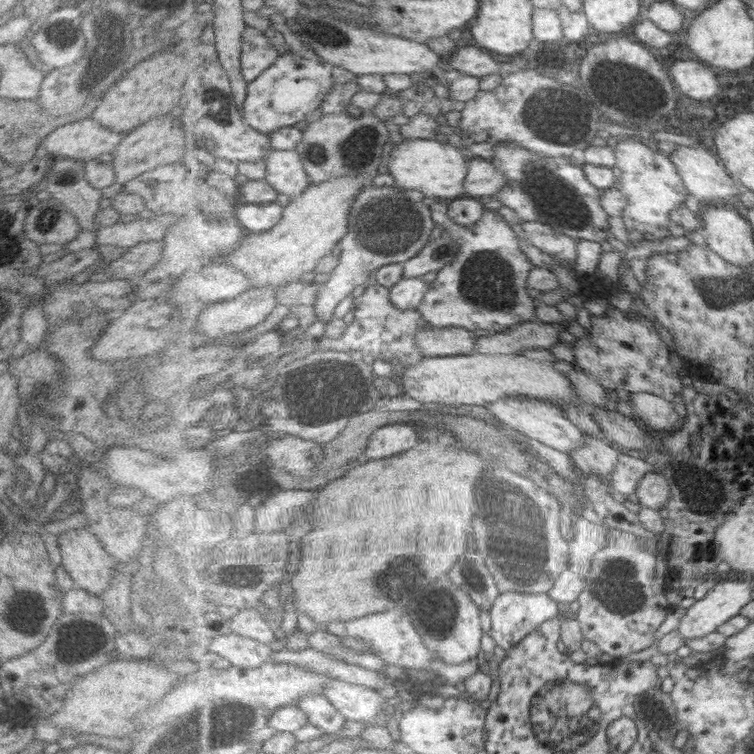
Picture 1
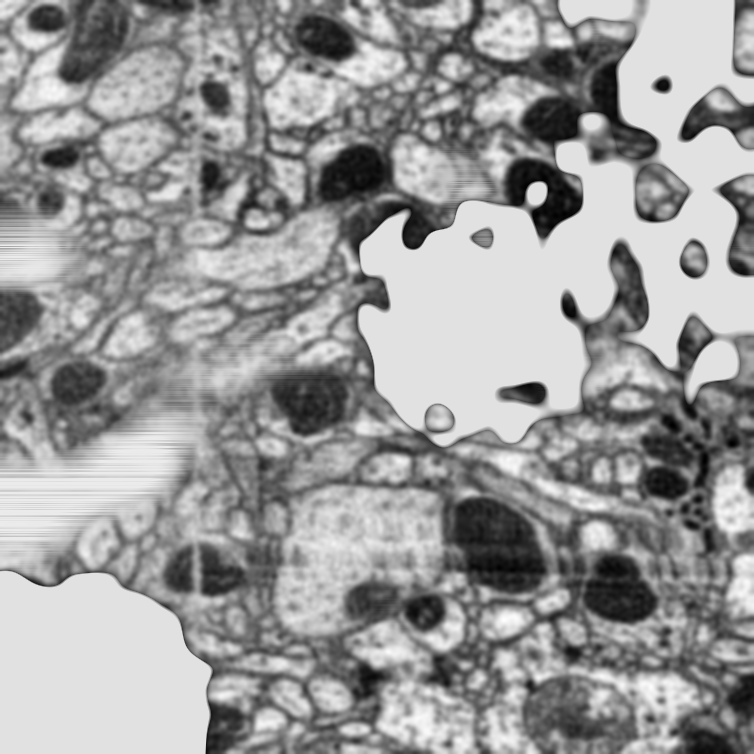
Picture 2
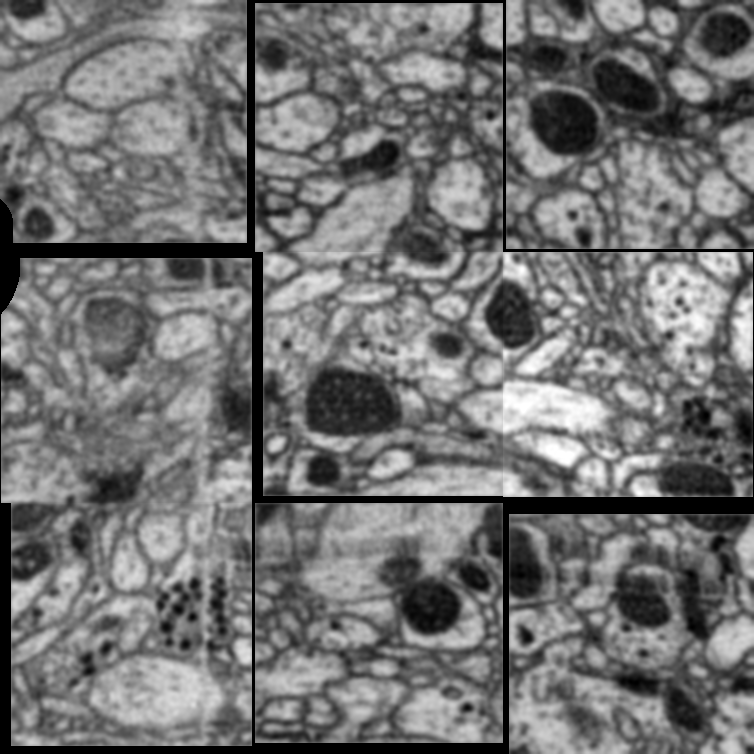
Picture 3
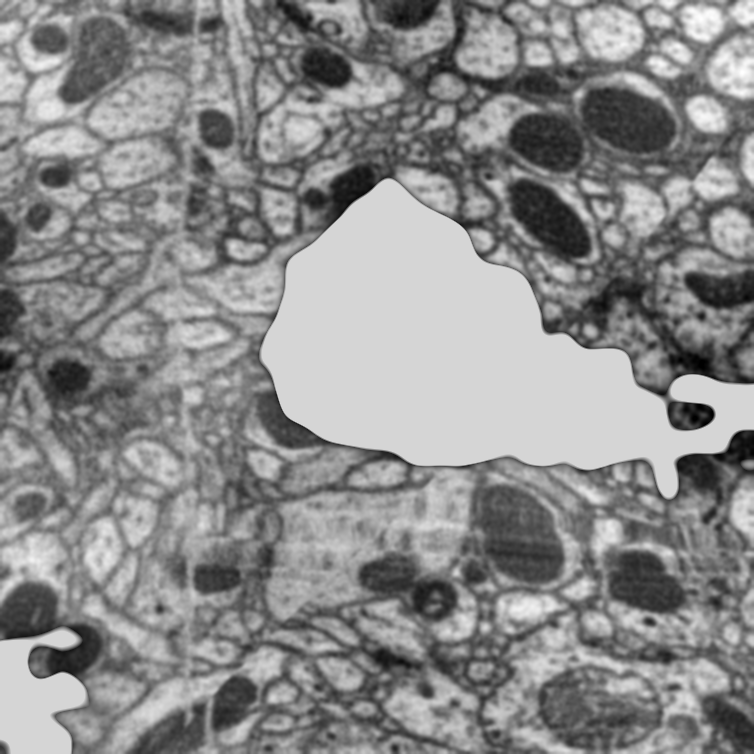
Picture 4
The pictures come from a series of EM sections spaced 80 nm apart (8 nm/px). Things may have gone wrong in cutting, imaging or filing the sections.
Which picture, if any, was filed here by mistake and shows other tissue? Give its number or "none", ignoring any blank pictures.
none

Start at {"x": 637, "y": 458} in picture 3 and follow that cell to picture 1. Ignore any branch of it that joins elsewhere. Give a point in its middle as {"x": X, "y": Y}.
{"x": 627, "y": 478}

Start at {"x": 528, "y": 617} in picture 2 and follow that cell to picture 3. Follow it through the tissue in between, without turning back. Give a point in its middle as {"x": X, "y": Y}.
{"x": 524, "y": 631}

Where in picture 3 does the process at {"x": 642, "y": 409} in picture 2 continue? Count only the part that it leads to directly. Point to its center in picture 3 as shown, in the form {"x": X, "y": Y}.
{"x": 638, "y": 399}

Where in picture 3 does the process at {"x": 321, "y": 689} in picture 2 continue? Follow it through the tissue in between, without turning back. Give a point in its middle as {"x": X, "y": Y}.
{"x": 362, "y": 698}

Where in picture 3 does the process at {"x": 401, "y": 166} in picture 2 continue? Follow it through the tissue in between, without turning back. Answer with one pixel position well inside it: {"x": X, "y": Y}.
{"x": 460, "y": 192}

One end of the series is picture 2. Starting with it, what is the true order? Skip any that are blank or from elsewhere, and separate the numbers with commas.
2, 4, 1, 3

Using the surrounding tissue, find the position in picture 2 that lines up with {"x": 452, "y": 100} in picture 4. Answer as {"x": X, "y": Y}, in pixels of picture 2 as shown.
{"x": 466, "y": 83}

